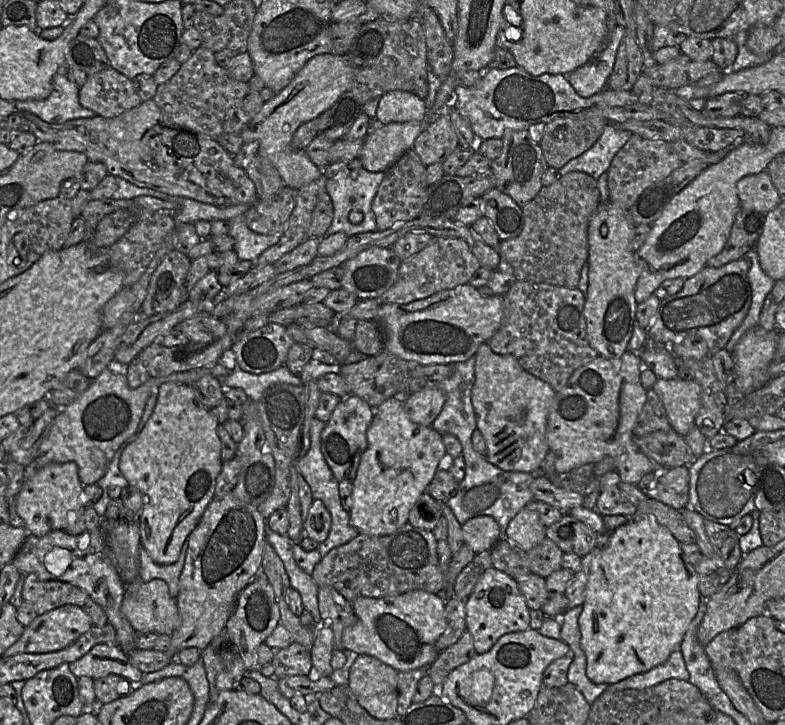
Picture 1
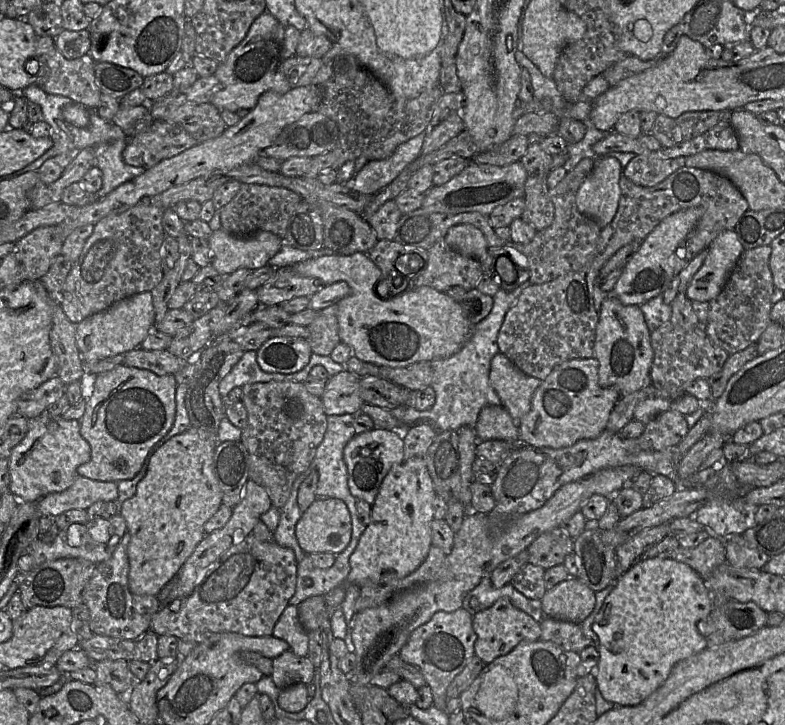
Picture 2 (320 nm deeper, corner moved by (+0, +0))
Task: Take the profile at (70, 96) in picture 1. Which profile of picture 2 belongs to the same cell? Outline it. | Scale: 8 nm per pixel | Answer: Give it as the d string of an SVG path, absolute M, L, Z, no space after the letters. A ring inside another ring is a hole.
M32 84L19 93L21 93L27 101L36 103L41 107L42 119L49 125L49 137L53 141L53 145L49 150L21 169L22 174L32 170L37 171L41 165L51 157L65 154L72 150L82 150L87 147L95 149L95 166L102 172L102 187L95 194L98 198L108 195L119 185L144 173L145 169L143 167L134 167L124 162L122 153L130 138L127 138L122 129L116 124L107 122L99 117L95 111L90 111L89 124L84 128L79 128L64 121L62 117L63 107L75 103L75 101L69 97L48 94L37 84Z

